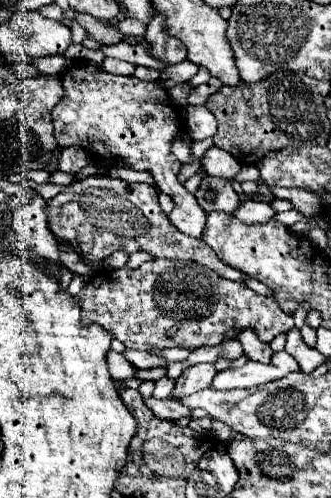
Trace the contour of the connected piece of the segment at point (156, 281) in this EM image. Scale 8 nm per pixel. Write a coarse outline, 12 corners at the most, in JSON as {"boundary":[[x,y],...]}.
{"boundary":[[151,259],[83,287],[85,325],[127,349],[265,343],[275,299],[195,261]]}

